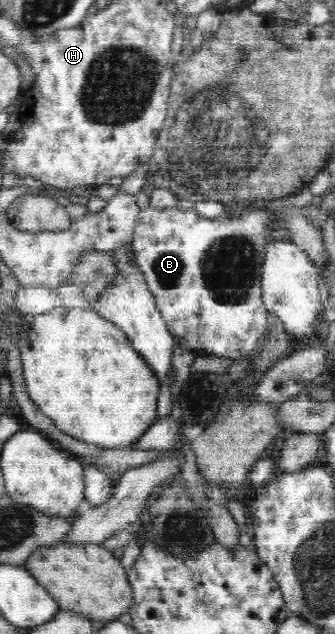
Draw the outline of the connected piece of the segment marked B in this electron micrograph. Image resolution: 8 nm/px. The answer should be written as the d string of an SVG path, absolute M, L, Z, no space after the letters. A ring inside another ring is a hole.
M176 205L162 209L148 207L139 212L132 242L132 246L134 246L134 251L136 252L138 267L143 271L143 277L148 284L148 289L152 292L156 306L166 321L166 325L168 325L167 329L174 336L180 336L186 342L188 348L202 350L202 354L208 352L208 354L215 355L216 357L240 360L248 358L248 354L251 354L252 350L255 350L256 346L259 346L259 340L264 336L264 330L267 328L266 318L268 318L269 312L266 312L266 307L262 306L262 284L261 276L258 276L258 272L261 274L262 266L264 266L264 256L267 253L268 240L272 240L272 233L268 234L268 230L272 228L272 224L274 222L272 222L270 214L264 212L264 210L248 212L248 214L240 216L240 218L230 218L230 216L224 218L221 215L220 217L216 217L216 220L200 216L193 208L182 210L178 209Z

